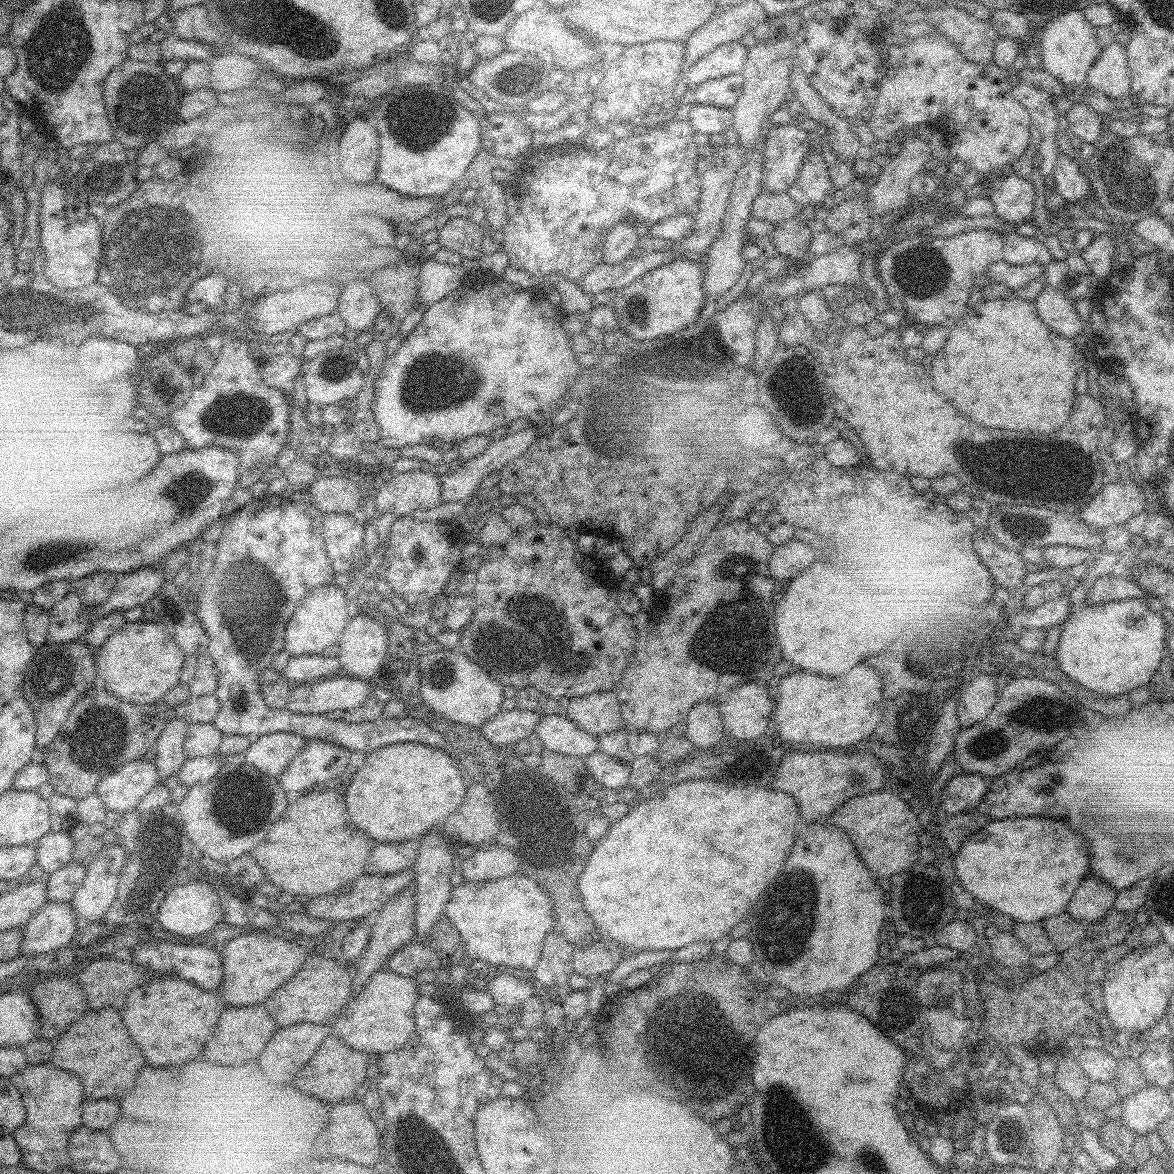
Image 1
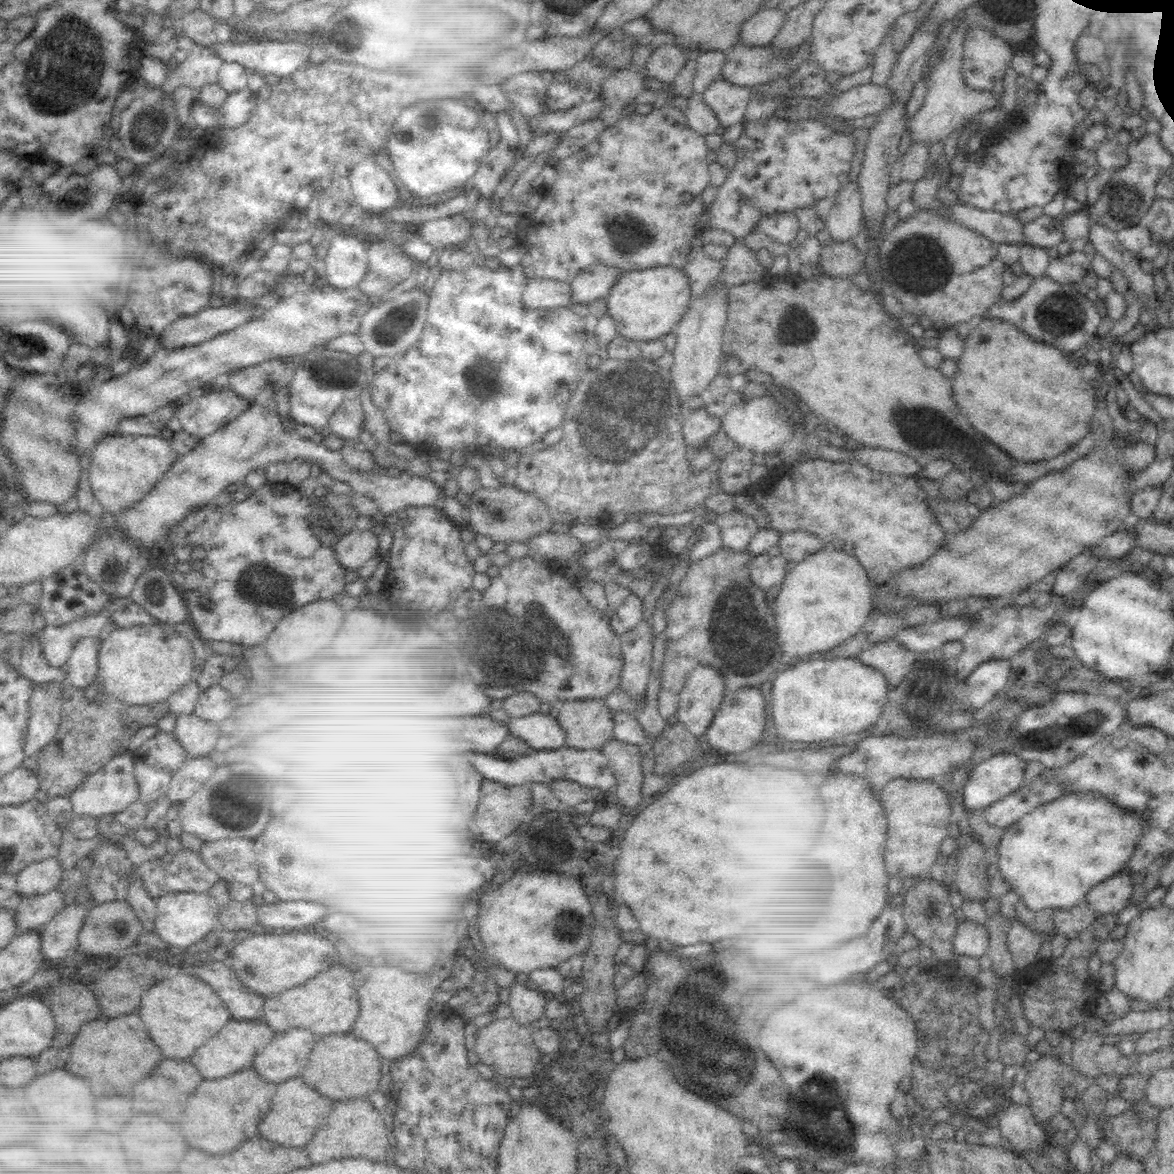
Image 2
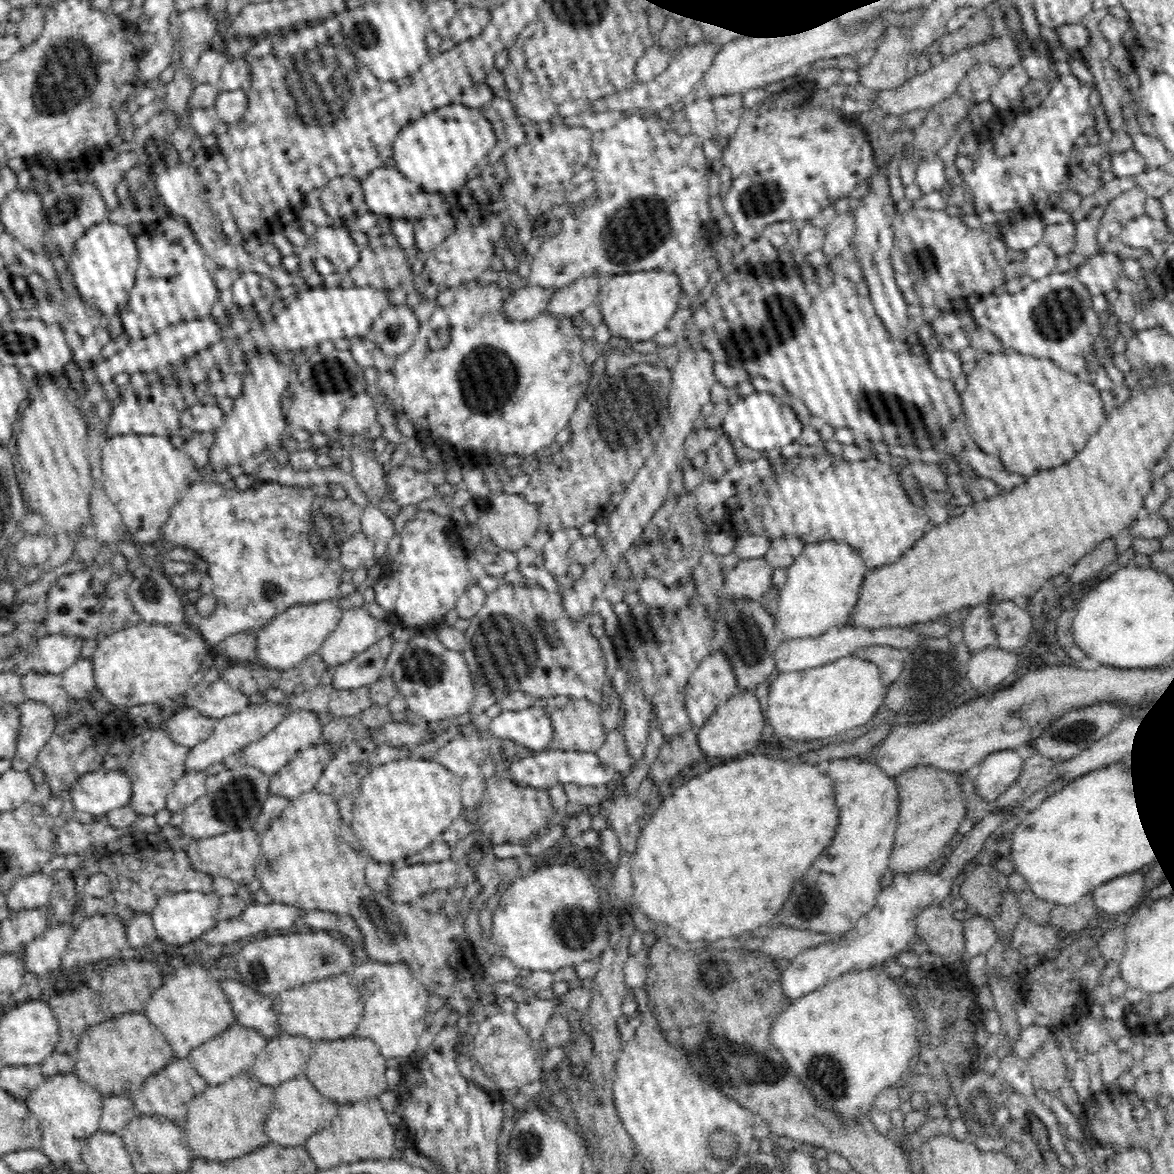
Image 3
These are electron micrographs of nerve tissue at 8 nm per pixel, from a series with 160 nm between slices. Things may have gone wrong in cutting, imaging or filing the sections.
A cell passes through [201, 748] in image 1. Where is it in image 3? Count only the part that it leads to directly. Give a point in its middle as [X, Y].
[187, 728]

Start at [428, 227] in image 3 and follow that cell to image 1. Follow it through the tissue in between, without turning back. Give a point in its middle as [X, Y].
[459, 234]

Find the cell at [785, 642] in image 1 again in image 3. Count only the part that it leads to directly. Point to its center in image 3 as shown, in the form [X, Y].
[823, 581]

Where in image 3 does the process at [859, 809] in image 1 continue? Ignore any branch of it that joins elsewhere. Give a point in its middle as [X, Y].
[933, 804]

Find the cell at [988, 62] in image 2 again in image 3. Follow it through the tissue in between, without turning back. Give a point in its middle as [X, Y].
[977, 86]

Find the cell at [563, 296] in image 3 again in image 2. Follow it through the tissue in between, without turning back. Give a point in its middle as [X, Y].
[594, 282]

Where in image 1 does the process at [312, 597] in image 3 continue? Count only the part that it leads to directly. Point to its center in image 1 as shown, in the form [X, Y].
[271, 553]

